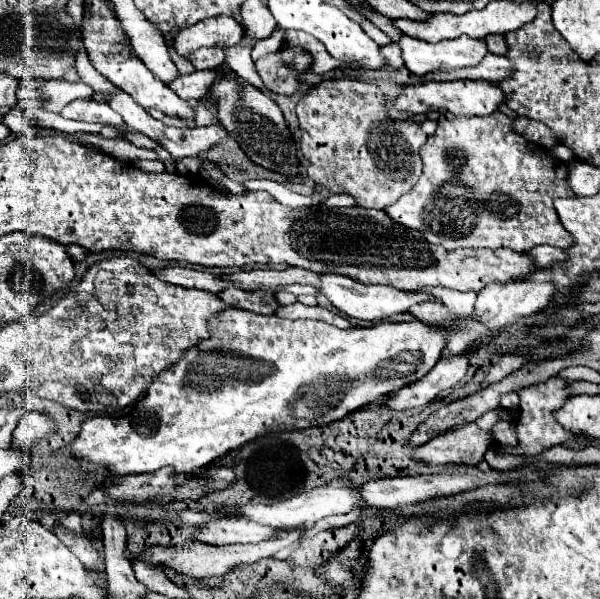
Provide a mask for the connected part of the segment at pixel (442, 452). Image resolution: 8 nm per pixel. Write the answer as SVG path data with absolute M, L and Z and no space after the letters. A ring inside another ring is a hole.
M465 423L461 429L447 431L441 437L417 447L413 459L427 463L471 463L477 465L485 451L493 445L493 437L481 431L475 423Z

